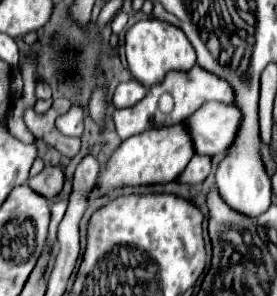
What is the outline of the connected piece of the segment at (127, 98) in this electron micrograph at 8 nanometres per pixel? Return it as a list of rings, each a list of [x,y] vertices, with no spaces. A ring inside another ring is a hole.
[[[130,78],[128,82],[122,82],[122,84],[116,88],[116,92],[114,92],[114,96],[112,96],[112,104],[114,104],[116,108],[128,108],[128,106],[140,102],[140,98],[144,98],[146,92],[148,92],[148,90],[144,88],[144,84],[140,84],[136,78]]]

